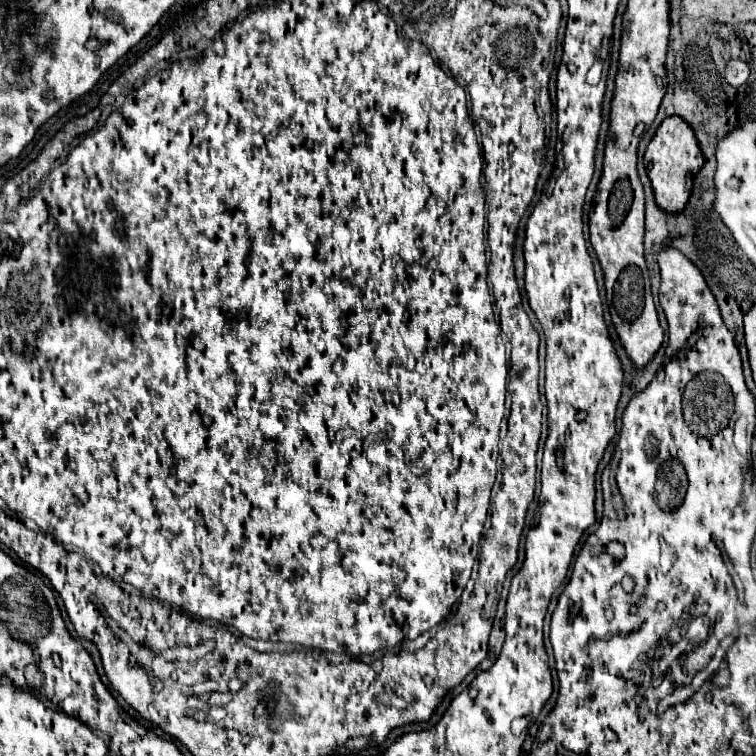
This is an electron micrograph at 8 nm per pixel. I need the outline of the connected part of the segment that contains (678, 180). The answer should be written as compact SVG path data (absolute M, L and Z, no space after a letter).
M680 116L664 118L664 122L656 130L656 136L648 144L648 150L644 154L644 164L646 164L648 176L652 180L656 204L666 212L680 212L688 202L688 196L690 196L690 190L694 184L694 176L704 166L704 154L700 150L700 144L696 140L692 126Z

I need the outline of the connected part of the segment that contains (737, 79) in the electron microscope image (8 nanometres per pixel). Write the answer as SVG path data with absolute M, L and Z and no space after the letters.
M730 60L724 72L724 79L731 86L738 88L746 84L750 75L750 68L746 62L742 60Z

